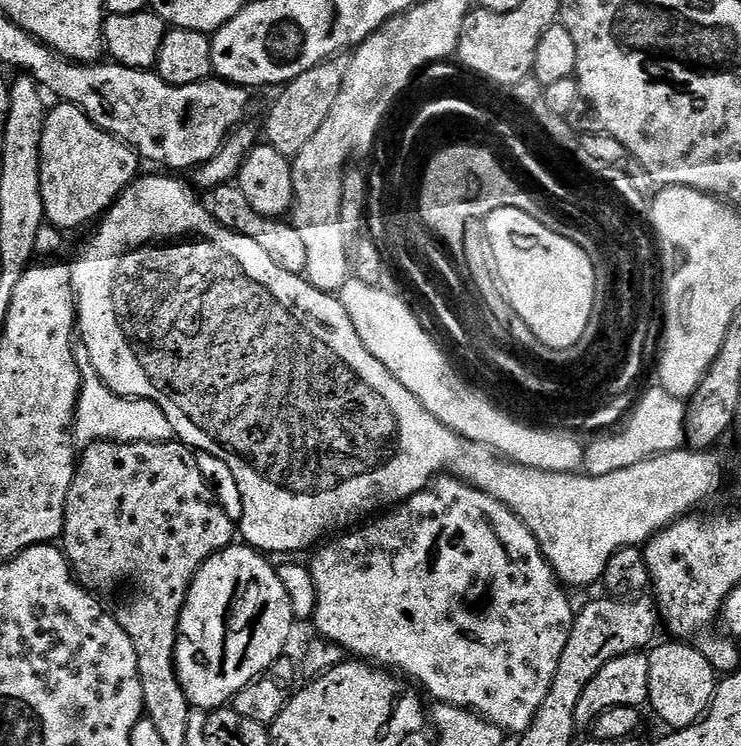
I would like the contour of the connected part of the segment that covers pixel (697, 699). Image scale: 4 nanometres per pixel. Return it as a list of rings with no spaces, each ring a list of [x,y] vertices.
[[[688,642],[671,643],[657,643],[647,653],[650,662],[648,704],[656,711],[656,716],[662,723],[669,724],[669,729],[679,730],[697,723],[712,707],[712,699],[716,696],[718,673],[711,662],[700,653],[699,647]]]

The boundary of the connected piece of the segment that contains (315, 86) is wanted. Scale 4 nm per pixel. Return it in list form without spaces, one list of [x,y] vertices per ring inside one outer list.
[[[342,60],[325,61],[283,87],[283,92],[273,104],[266,120],[267,143],[283,156],[293,158],[316,130],[328,118],[332,105],[338,98],[343,84],[347,63]]]

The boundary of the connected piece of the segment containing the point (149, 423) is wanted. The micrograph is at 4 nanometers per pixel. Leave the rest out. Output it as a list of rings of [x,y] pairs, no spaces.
[[[84,362],[80,364],[80,401],[76,403],[74,435],[77,445],[87,446],[101,442],[162,444],[171,441],[174,433],[157,404],[116,395],[98,378],[94,366]]]

